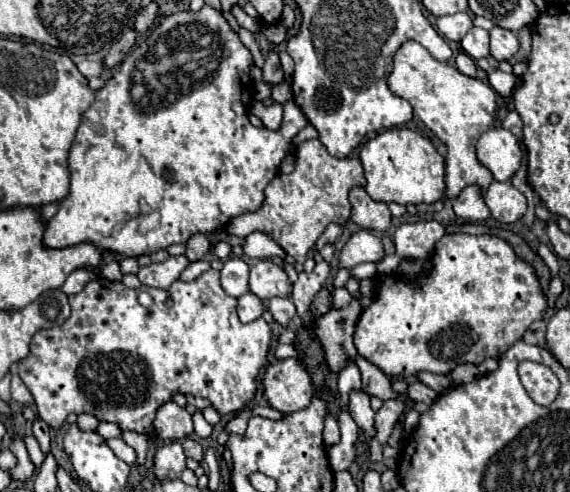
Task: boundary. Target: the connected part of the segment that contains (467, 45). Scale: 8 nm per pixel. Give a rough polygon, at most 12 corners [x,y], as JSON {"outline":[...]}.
{"outline":[[471,28],[461,48],[475,60],[489,56],[489,32]]}

